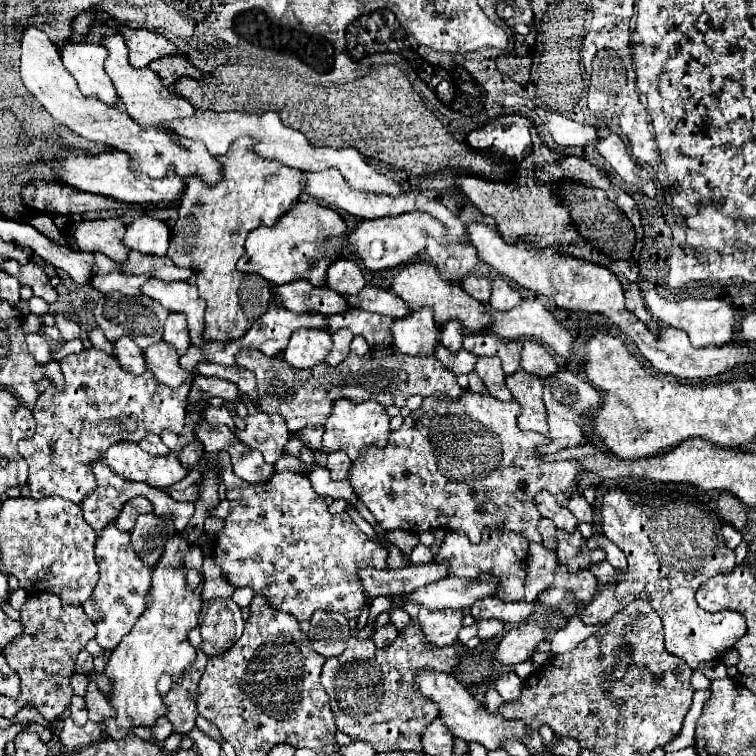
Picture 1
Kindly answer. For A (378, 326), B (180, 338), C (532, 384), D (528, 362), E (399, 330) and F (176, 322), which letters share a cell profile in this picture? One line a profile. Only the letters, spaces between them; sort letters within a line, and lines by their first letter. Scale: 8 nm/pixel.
A
B F
C
D
E

